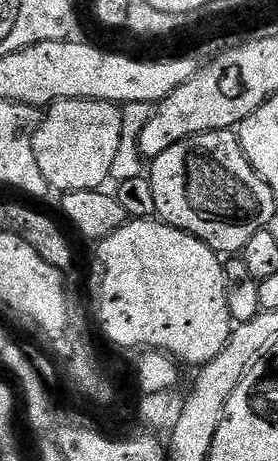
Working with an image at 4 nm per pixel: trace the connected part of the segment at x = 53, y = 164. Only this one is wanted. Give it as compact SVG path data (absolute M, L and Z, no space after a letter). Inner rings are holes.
M88 98L54 103L42 115L39 131L35 133L35 155L52 191L106 187L113 159L120 147L122 116L122 109L116 103L94 102Z

